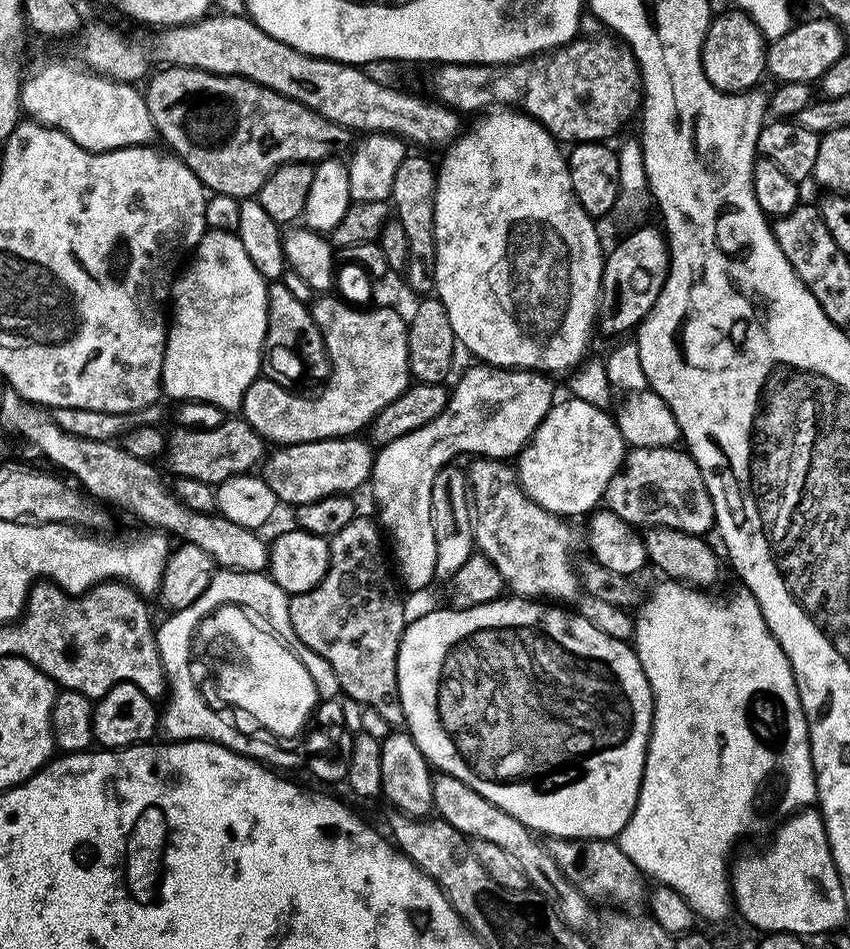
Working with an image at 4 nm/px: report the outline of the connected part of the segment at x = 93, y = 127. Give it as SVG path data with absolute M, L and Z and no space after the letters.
M52 60L42 65L29 80L27 77L20 86L21 109L36 123L60 129L74 138L78 146L91 152L151 145L158 133L144 101L144 92L131 83L97 76L87 67L76 64Z

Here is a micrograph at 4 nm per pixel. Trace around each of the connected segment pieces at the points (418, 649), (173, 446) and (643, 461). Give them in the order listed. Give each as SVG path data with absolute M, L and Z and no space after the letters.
M501 598L494 602L486 602L482 606L474 606L473 608L450 608L441 606L437 612L428 612L425 616L420 616L416 621L409 623L404 629L402 638L400 639L400 649L398 650L398 662L396 669L398 670L398 690L400 691L400 705L404 711L404 724L409 736L414 738L414 742L418 746L418 750L422 750L422 754L428 759L429 765L437 773L453 776L461 780L466 786L470 786L478 794L482 794L482 798L486 798L490 802L494 802L494 806L498 806L502 810L506 810L506 814L510 814L514 818L518 818L518 822L522 822L533 833L539 834L544 838L566 838L567 840L611 840L614 834L618 834L626 826L626 822L630 822L630 814L636 808L638 802L638 794L642 786L642 774L644 773L644 759L648 753L648 737L652 735L652 687L646 678L646 674L642 670L642 662L638 662L635 647L627 640L619 640L612 638L609 634L604 634L598 630L596 625L591 624L586 618L580 616L575 611L563 612L563 607L553 606L548 602L537 602L532 598Z
M224 418L213 428L176 428L166 436L166 461L173 477L198 478L198 482L218 485L231 476L251 473L266 456L266 441L242 418Z
M679 447L631 449L614 478L610 478L603 503L627 524L644 530L669 528L704 536L713 531L716 523L706 482L692 457Z

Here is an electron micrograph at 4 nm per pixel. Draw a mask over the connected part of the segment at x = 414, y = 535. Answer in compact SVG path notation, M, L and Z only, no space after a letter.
M485 364L473 365L459 378L455 388L453 386L446 409L434 422L428 422L410 434L404 434L393 442L381 445L373 457L370 489L372 488L380 512L378 520L381 527L385 531L393 530L392 540L390 536L391 547L392 544L394 546L392 558L401 585L406 590L408 588L418 592L428 587L436 578L437 542L434 537L432 488L437 474L453 461L451 459L454 456L462 454L494 460L510 460L517 457L556 398L554 384L550 381L553 379L545 373Z

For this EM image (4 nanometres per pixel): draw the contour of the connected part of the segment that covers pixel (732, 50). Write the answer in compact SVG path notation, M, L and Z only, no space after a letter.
M717 11L713 15L704 35L702 46L702 70L706 78L719 92L744 94L747 88L755 89L760 75L765 75L764 53L766 51L765 33L742 11Z

